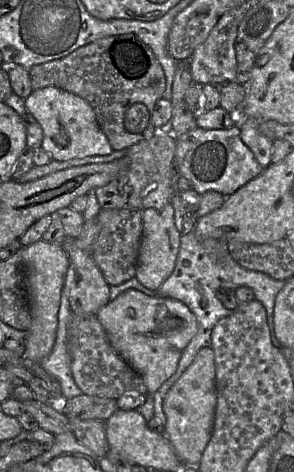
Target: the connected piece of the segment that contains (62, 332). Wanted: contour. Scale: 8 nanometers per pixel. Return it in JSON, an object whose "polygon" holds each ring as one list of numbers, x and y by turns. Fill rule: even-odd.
{"polygon":[[63,286,55,344,51,353,40,361,40,365,59,381,62,395,66,399,83,394,74,380,71,370,71,356,68,351,67,333,71,316,68,295,67,292,64,293]]}

